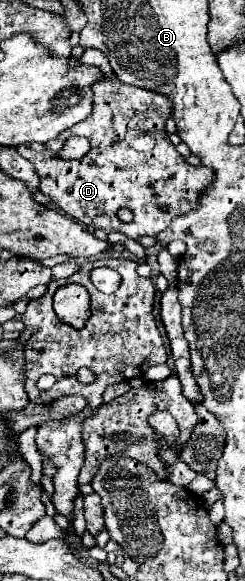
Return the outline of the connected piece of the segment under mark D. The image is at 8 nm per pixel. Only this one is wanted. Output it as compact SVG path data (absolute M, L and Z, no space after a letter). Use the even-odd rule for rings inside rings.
M116 75L106 79L102 77L92 85L94 91L94 109L92 113L76 123L76 127L70 127L68 131L60 133L56 139L44 143L44 145L20 145L16 151L26 157L28 161L34 163L36 173L40 175L40 191L52 199L52 203L62 209L66 215L74 217L76 221L84 225L92 225L94 229L102 229L106 233L118 231L124 233L130 239L136 239L140 235L156 235L164 231L170 225L170 219L176 215L190 211L192 207L198 207L198 195L212 183L212 169L208 167L192 167L172 145L164 131L164 123L170 117L170 99L166 95L160 95L156 91L124 85ZM70 135L84 135L92 139L92 151L80 159L80 161L60 161L56 159L56 153L64 145L64 141ZM166 205L168 209L162 211L160 207ZM118 209L130 209L132 211L132 221L122 223L116 219Z

